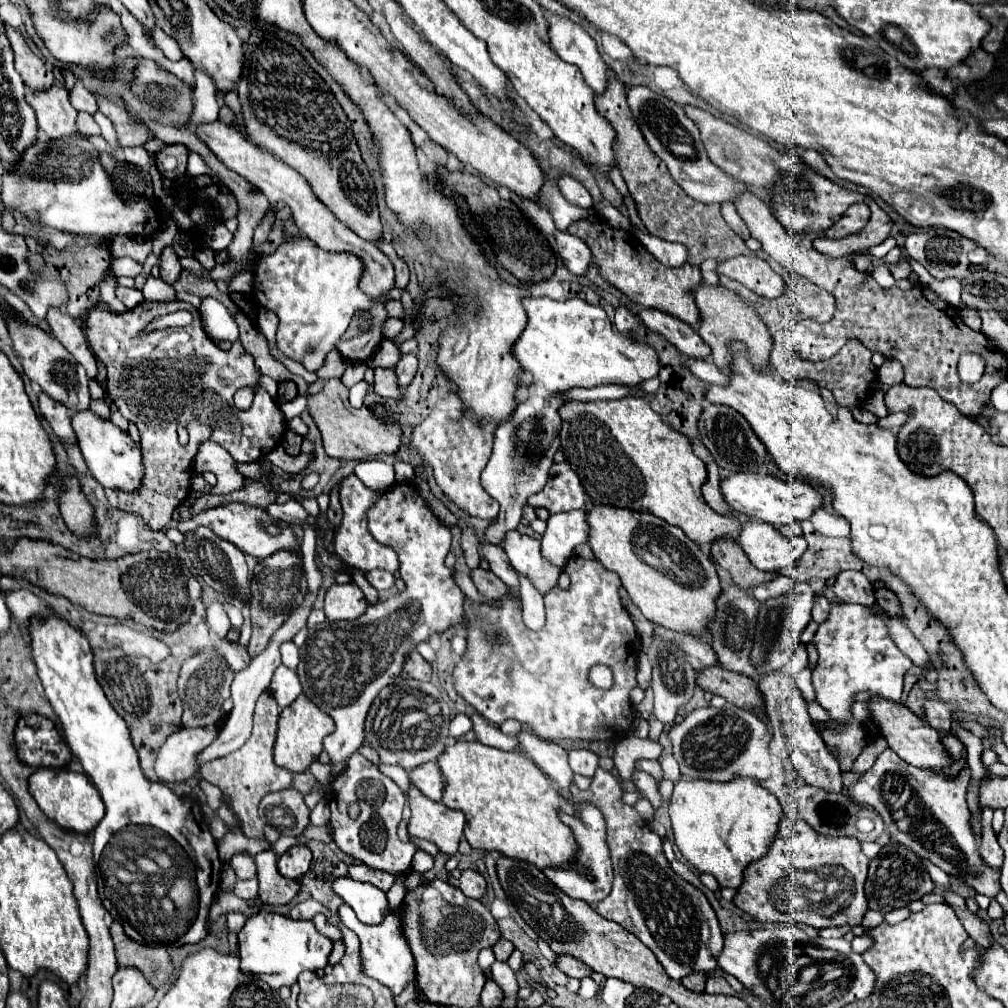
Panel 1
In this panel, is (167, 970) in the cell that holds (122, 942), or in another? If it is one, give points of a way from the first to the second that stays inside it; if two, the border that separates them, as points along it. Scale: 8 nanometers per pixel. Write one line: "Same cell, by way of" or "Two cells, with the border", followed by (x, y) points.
Same cell, by way of (143, 963)

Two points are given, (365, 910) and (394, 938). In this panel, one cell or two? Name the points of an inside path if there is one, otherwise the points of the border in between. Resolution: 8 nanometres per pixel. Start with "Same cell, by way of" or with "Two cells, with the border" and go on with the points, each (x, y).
Two cells, with the border (343, 903), (349, 905), (355, 912), (357, 919), (367, 925), (380, 925), (385, 920), (385, 917), (393, 912)

